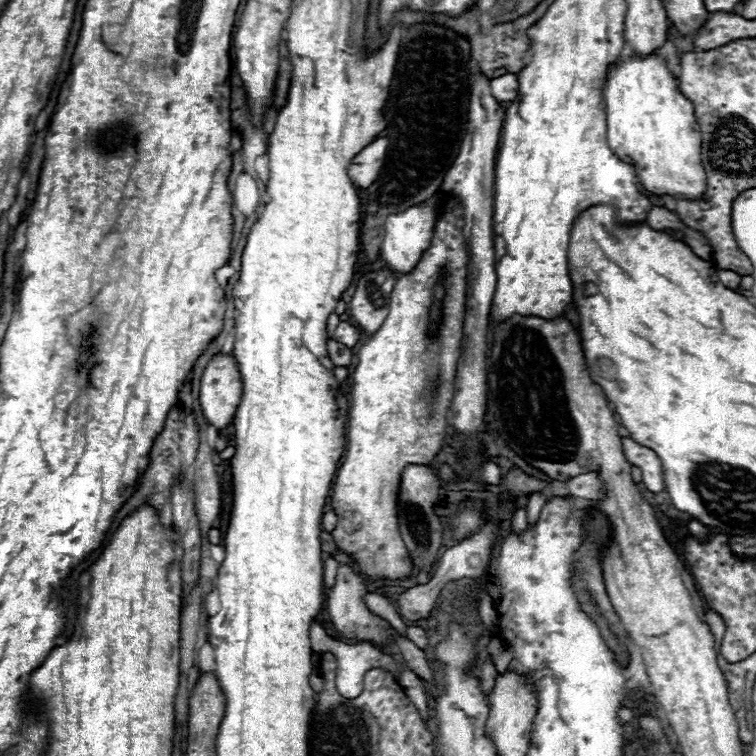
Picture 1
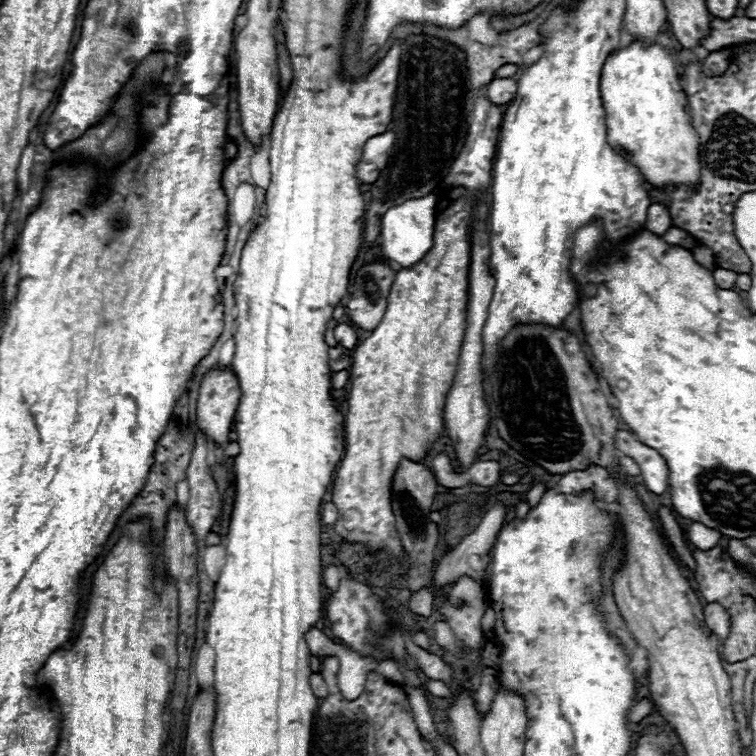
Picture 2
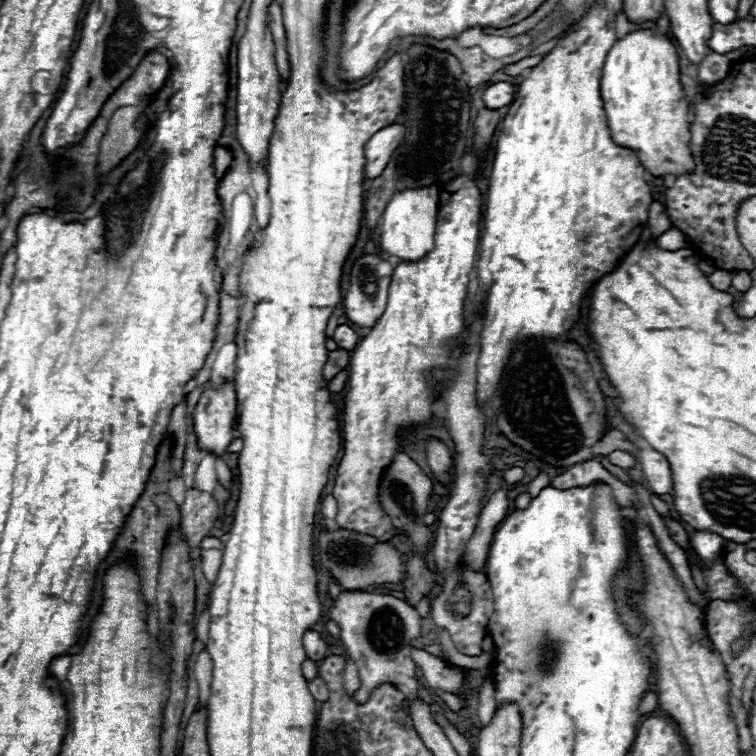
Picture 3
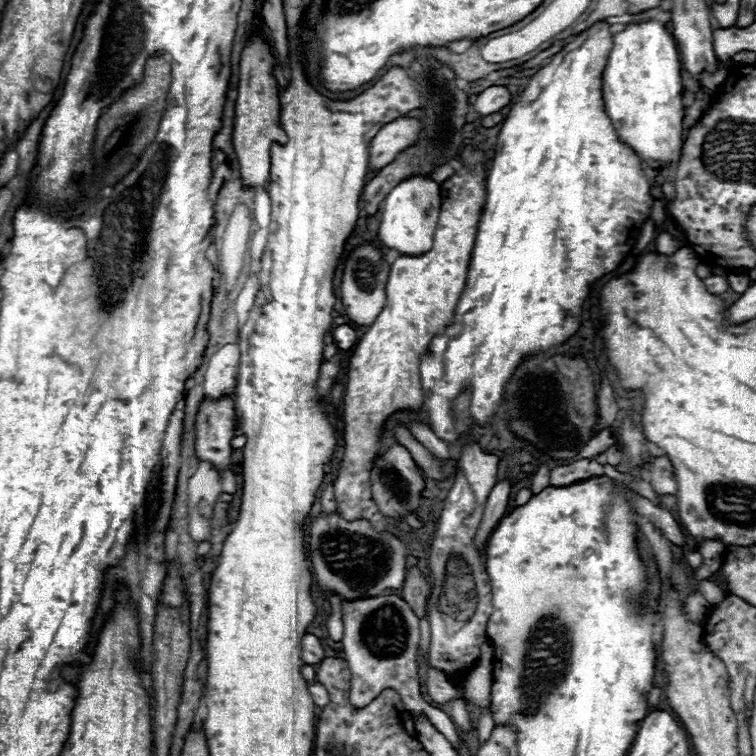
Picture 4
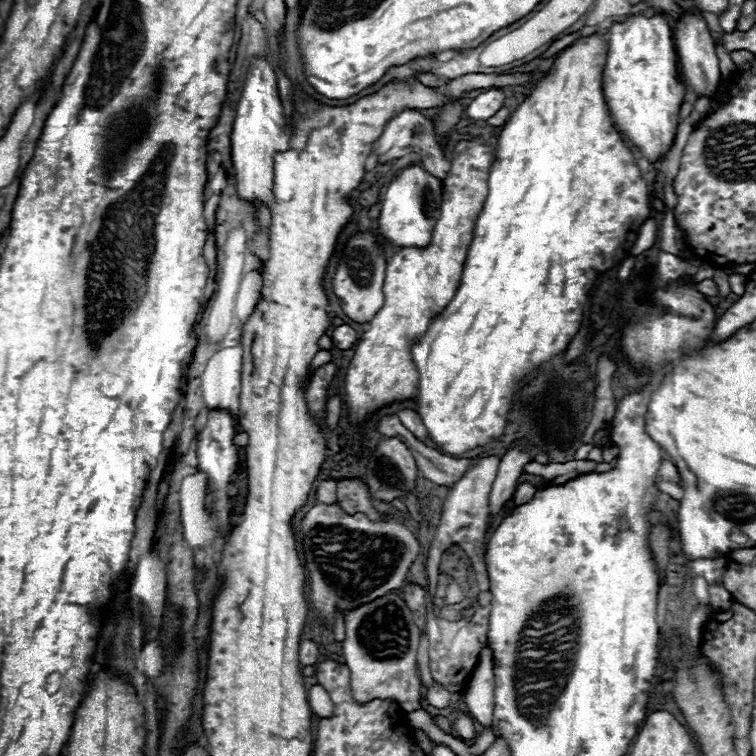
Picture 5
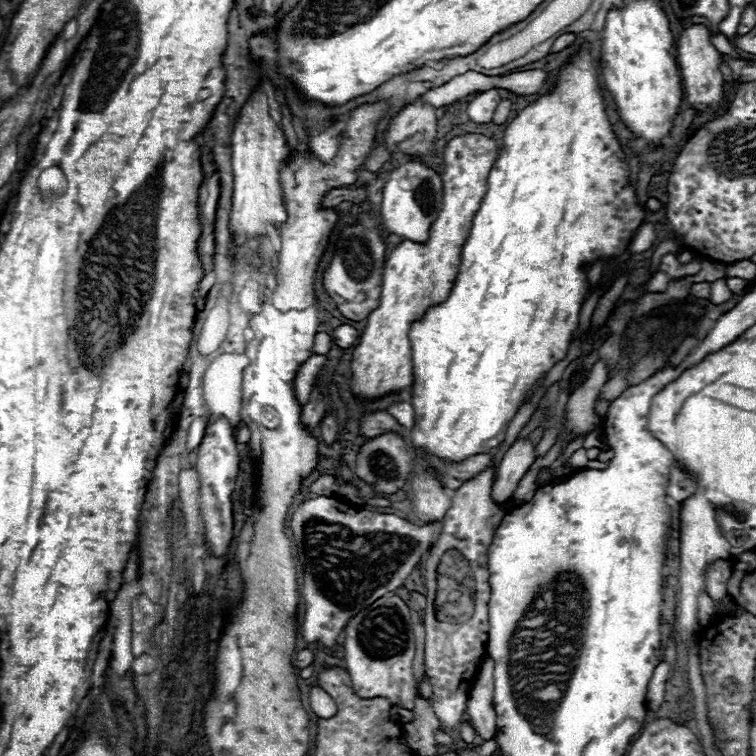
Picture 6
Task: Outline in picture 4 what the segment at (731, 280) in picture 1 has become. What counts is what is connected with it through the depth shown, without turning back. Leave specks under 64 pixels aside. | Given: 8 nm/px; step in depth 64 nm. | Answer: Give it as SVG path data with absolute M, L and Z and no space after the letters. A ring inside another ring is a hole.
M710 276L710 278L704 280L704 286L706 286L706 290L710 294L716 294L718 296L718 294L722 294L722 292L728 290L728 280L722 278L722 276Z

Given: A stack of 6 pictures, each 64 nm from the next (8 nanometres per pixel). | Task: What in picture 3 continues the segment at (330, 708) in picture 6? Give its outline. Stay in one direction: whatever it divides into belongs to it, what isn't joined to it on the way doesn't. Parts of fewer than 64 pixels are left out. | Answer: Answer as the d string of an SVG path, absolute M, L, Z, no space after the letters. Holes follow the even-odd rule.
M314 678L312 682L308 682L308 688L310 688L310 694L314 696L316 702L326 702L328 700L328 688L326 688L322 678Z

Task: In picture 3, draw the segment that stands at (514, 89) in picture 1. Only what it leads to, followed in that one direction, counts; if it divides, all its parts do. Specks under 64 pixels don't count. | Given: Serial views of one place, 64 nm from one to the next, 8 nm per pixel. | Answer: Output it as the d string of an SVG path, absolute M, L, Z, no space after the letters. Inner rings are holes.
M496 82L484 90L482 100L486 108L498 110L502 106L508 106L514 100L514 88L510 82Z

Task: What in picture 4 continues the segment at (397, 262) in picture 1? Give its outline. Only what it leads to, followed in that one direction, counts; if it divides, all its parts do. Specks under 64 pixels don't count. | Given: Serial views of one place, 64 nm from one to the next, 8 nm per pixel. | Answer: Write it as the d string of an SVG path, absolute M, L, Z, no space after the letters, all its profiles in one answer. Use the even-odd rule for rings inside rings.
M410 176L396 184L382 202L382 212L379 214L378 238L384 246L396 248L400 254L418 256L432 248L432 236L440 214L440 184L426 176Z

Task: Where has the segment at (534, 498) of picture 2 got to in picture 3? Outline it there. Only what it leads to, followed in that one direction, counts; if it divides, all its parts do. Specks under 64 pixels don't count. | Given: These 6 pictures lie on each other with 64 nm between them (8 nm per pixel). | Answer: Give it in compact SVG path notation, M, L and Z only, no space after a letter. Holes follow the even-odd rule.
M540 472L540 474L530 482L528 492L530 492L530 496L538 496L538 494L540 494L540 490L542 490L542 488L546 488L546 486L550 486L550 478L548 478L548 474L546 474L546 472Z

